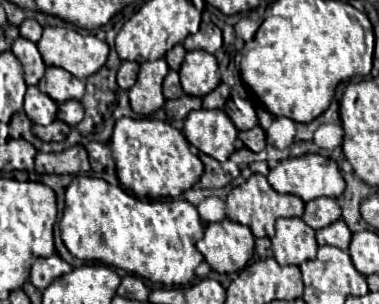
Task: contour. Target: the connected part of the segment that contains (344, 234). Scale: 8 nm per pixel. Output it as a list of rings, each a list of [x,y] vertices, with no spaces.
[[[338,219],[336,223],[330,223],[328,227],[316,231],[318,245],[334,245],[334,247],[340,247],[342,251],[348,251],[350,237],[352,237],[352,233],[342,219]]]

